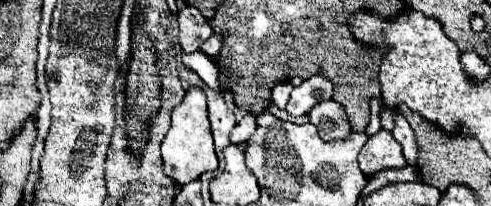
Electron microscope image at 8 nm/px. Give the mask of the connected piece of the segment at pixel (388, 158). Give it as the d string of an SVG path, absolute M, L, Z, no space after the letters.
M380 129L376 135L368 139L368 143L362 147L358 155L358 163L366 177L372 177L374 173L380 173L384 169L406 167L400 143L386 129Z

